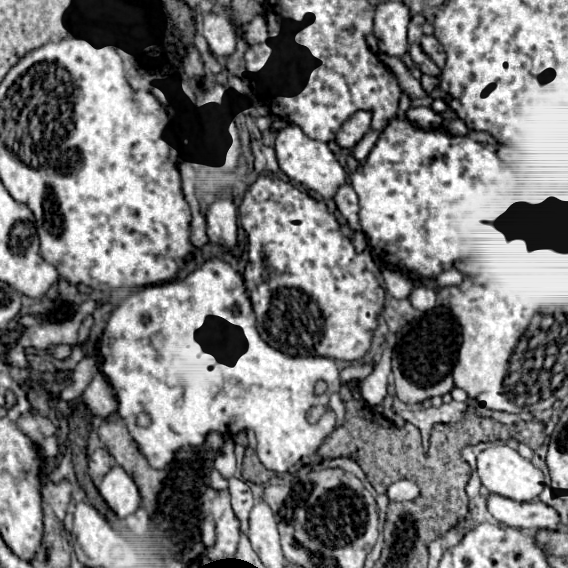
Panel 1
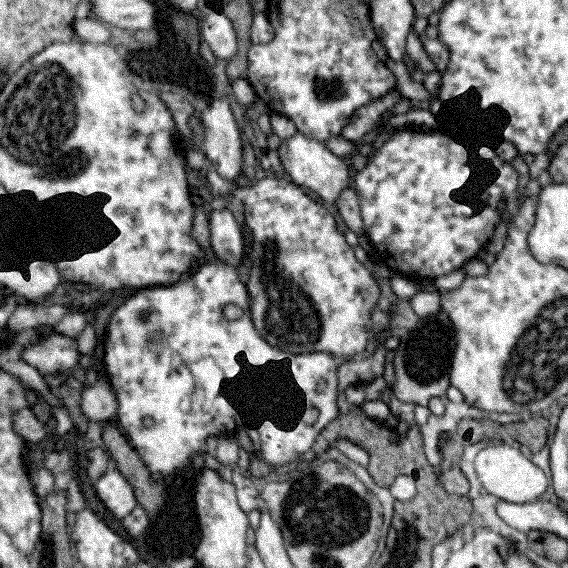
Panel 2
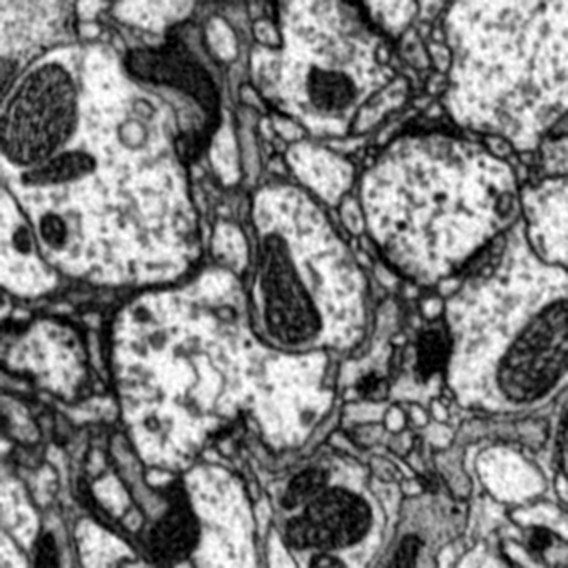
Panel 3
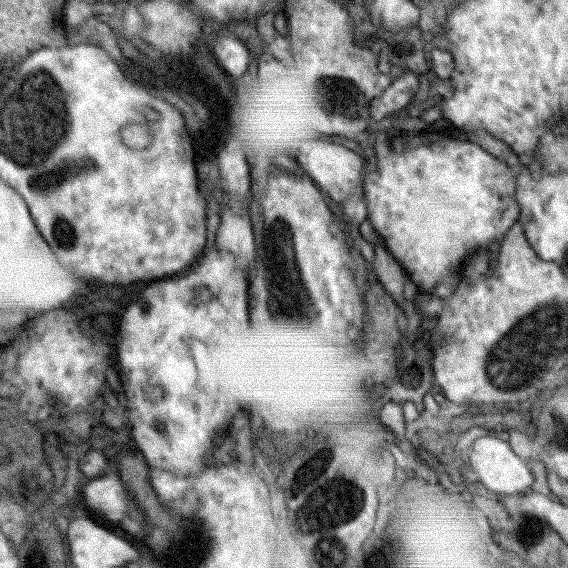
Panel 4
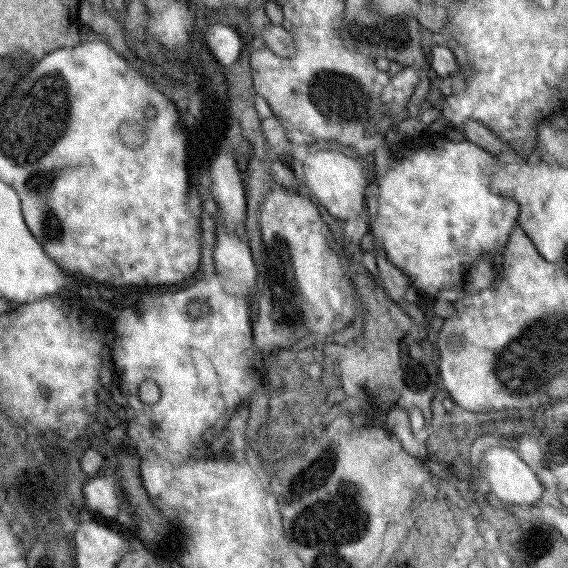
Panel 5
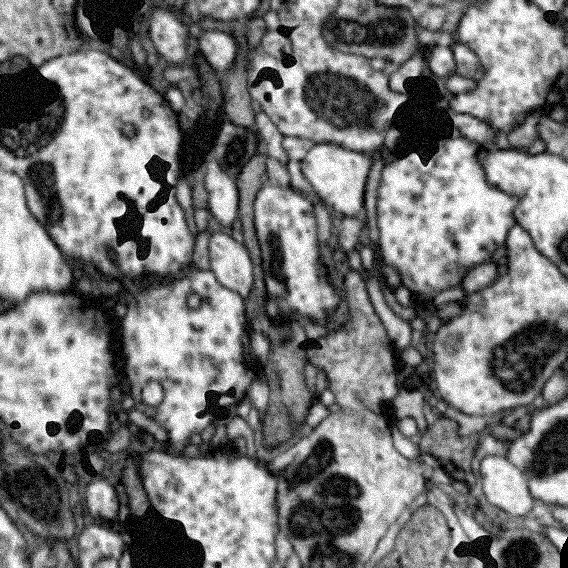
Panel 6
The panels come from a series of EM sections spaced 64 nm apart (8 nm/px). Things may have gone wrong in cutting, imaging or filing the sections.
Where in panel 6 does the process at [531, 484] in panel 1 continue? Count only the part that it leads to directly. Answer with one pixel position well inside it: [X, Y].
[506, 489]

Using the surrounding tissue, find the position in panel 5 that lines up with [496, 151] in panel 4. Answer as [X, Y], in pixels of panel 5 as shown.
[495, 148]

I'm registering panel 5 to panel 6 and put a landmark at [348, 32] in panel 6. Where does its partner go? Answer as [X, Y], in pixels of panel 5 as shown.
[354, 32]

